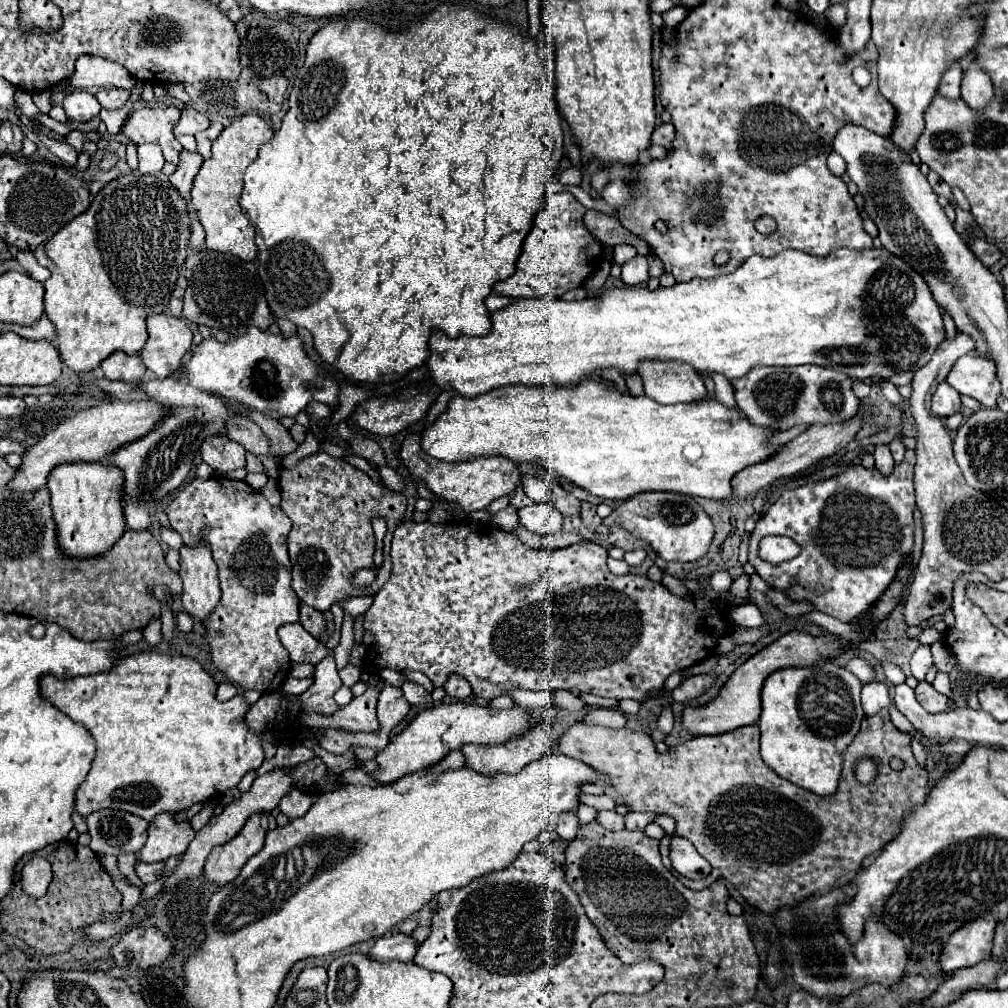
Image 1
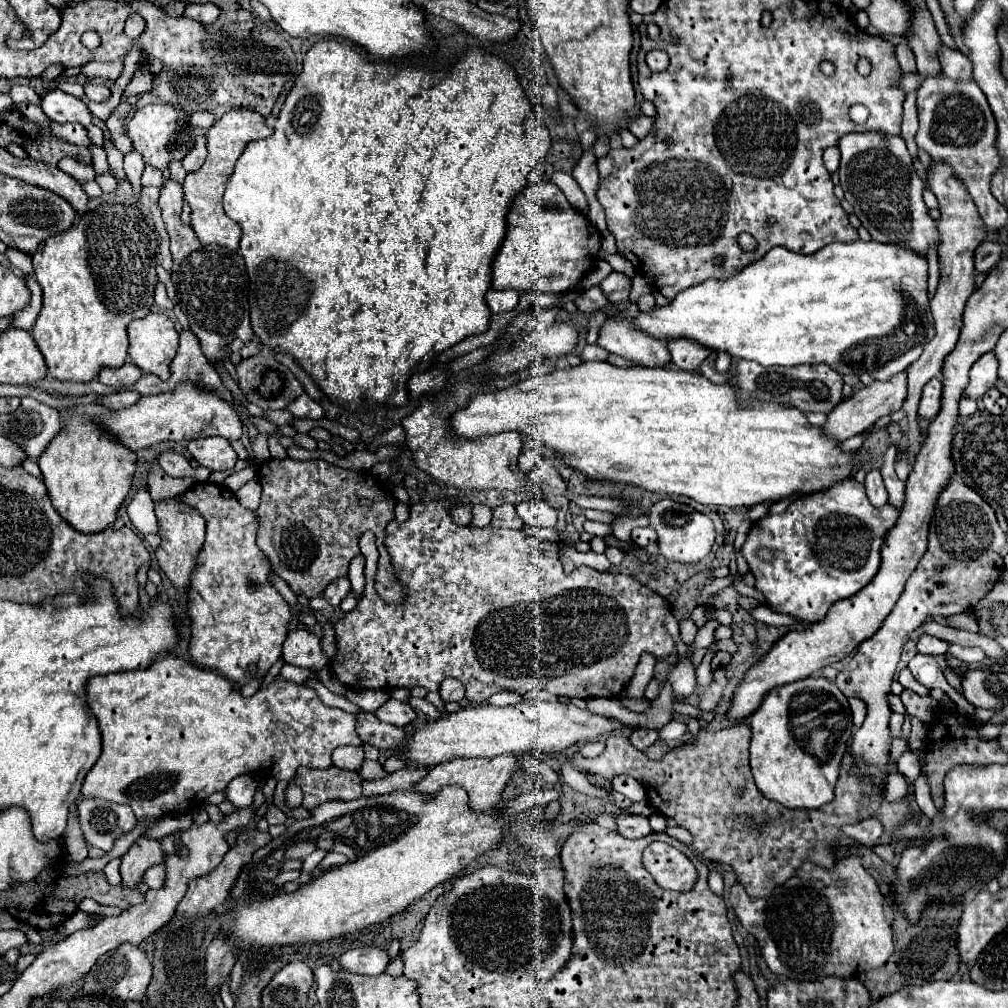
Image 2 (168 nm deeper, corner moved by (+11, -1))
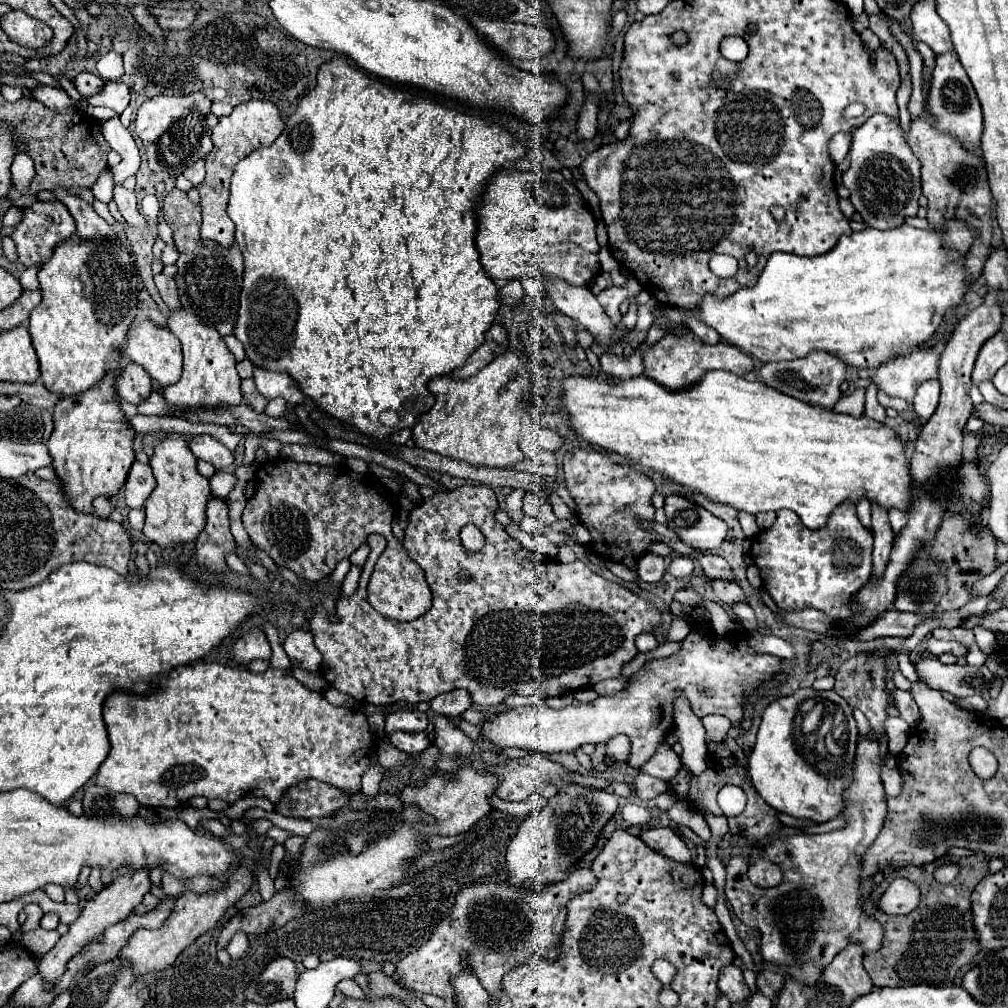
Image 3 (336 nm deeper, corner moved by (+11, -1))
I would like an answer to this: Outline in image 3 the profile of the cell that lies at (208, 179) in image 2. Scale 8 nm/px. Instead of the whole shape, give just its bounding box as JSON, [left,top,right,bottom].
[195,101,285,247]

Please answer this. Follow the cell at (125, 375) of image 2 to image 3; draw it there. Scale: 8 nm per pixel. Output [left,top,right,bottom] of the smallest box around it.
[115,363,151,405]

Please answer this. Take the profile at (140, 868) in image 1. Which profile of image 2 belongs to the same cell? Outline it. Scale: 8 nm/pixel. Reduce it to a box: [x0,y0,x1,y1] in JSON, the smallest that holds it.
[143,863,165,889]

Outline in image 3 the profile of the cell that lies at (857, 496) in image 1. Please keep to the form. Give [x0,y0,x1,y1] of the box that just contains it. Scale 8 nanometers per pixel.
[751,501,873,619]

